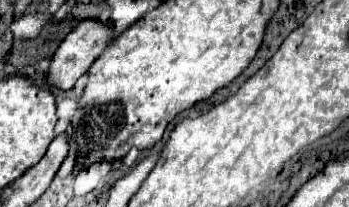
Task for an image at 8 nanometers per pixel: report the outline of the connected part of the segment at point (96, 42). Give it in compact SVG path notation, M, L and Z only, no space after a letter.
M82 20L58 46L58 50L54 52L52 60L50 60L50 68L46 72L46 84L50 88L58 88L58 90L70 90L74 88L76 80L88 72L88 68L92 66L92 62L100 56L100 52L112 42L112 30L110 24L102 24L98 20Z

